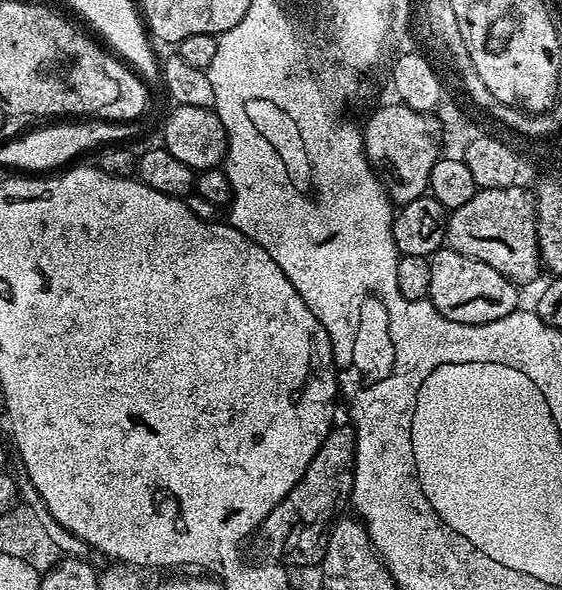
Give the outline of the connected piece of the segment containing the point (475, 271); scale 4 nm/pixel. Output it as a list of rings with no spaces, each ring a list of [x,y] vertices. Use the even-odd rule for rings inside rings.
[[[448,247],[438,249],[428,260],[430,289],[427,297],[433,302],[439,315],[447,320],[464,325],[482,325],[495,319],[503,319],[503,315],[518,308],[518,286],[499,275],[495,267],[487,267],[487,263],[479,263],[479,259],[459,255]]]

